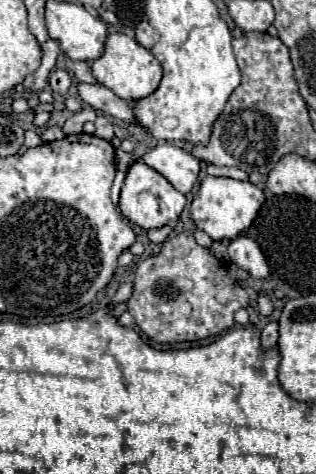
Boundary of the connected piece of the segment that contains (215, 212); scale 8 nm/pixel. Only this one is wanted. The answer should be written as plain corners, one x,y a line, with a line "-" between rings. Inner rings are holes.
204,177
190,205
190,213
192,221
200,231
210,235
214,241
222,241
222,239
234,239
236,235
246,231
256,219
262,203
264,203
262,189
248,181
236,181
228,177

